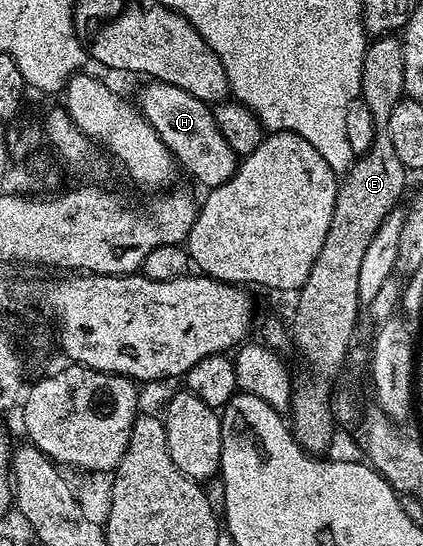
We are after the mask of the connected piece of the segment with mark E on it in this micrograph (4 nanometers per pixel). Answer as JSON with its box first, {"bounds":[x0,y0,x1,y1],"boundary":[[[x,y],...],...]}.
{"bounds":[291,35,407,455],"boundary":[[[386,35],[370,40],[365,46],[360,100],[367,103],[367,111],[371,111],[371,119],[375,119],[377,134],[366,153],[360,154],[340,178],[331,227],[327,227],[327,239],[323,239],[323,247],[319,247],[311,275],[307,275],[296,294],[297,310],[293,313],[293,325],[291,321],[291,341],[294,346],[297,344],[297,353],[305,364],[305,370],[292,378],[291,428],[293,438],[314,455],[324,454],[324,449],[333,441],[333,384],[345,365],[345,356],[349,353],[349,344],[357,329],[357,309],[362,308],[359,267],[363,263],[363,255],[383,219],[400,206],[397,204],[405,193],[407,171],[403,163],[399,163],[399,155],[391,144],[391,135],[387,133],[391,111],[395,103],[405,96],[401,37]]]}

